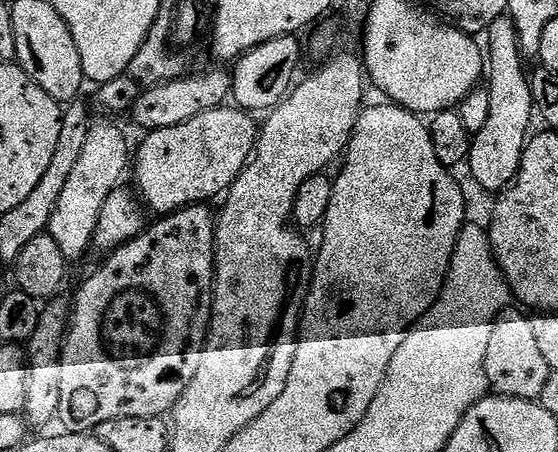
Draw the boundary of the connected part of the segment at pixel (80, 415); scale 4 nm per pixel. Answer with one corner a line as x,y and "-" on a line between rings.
198,203
196,205
188,205
185,209
178,209
176,213
170,213
157,219
157,222
150,224
148,228
137,234
136,237
132,237
130,241
126,241
123,245
118,245
116,249
112,250
108,254
109,257
81,286
77,289
77,298
73,301
73,309
71,305
71,316
67,321
67,328
65,330
65,339
61,342
61,366
59,367
59,403
61,404
60,416
66,417
70,421
70,426
73,427
96,427
107,423
107,419
115,419
116,417
159,417
168,414
176,405
179,398
181,398
181,392
185,389
185,384
188,383
193,377
193,365
191,362
200,357
201,350
205,347
205,338
209,335
209,319
213,316
213,283
215,280
215,246
217,243
217,230
215,228
215,213
214,210
209,210
210,206
205,203

